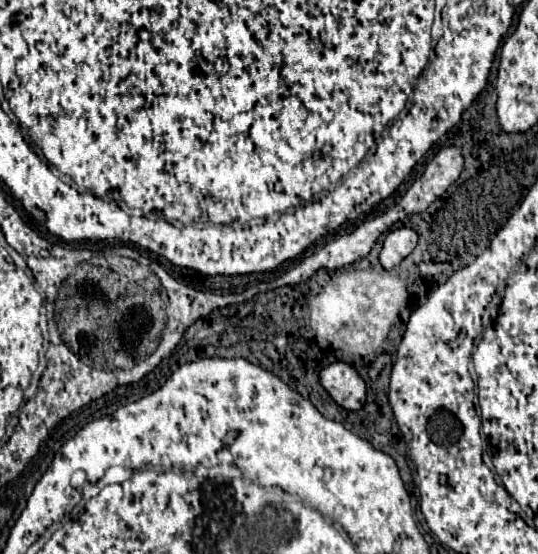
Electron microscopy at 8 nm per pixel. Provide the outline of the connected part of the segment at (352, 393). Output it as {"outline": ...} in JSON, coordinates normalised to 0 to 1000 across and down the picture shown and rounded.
{"outline":[[[615,655],[612,662],[604,662],[593,673],[597,695],[604,699],[604,706],[615,713],[615,720],[634,731],[638,738],[660,742],[671,738],[678,727],[678,688],[667,681],[667,673],[638,655]]]}

